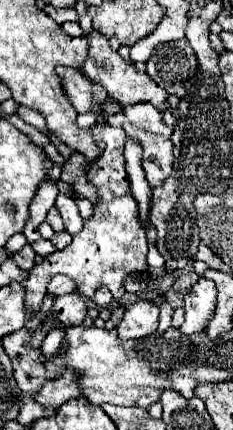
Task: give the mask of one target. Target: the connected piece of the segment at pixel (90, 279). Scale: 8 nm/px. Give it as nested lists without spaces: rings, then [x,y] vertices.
[[[96,123],[92,127],[92,135],[96,145],[100,147],[100,155],[88,163],[88,183],[94,185],[98,193],[98,203],[94,205],[94,215],[84,221],[84,229],[72,237],[72,243],[60,251],[54,251],[52,255],[44,257],[42,263],[34,265],[28,279],[22,281],[24,289],[28,291],[28,309],[40,311],[38,299],[46,295],[46,285],[52,275],[64,273],[72,277],[76,283],[76,293],[92,299],[96,289],[100,285],[108,287],[114,303],[120,303],[124,297],[124,281],[130,275],[140,275],[148,269],[146,253],[148,253],[148,241],[146,233],[138,215],[138,203],[134,199],[134,193],[130,189],[128,171],[126,171],[126,159],[124,159],[124,145],[126,135],[122,127],[108,127],[106,123]]]

